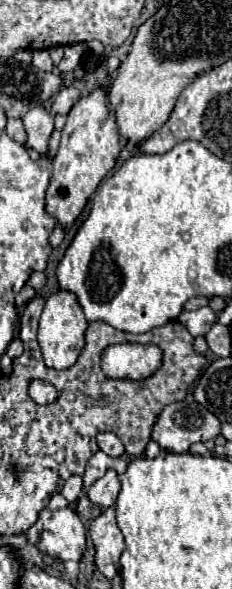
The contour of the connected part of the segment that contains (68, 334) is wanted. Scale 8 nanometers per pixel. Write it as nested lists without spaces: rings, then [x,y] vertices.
[[[68,291],[54,293],[44,305],[44,311],[40,317],[40,327],[38,327],[38,343],[40,343],[46,367],[50,367],[50,369],[72,367],[84,347],[84,329],[86,327],[88,327],[88,321],[84,317],[76,297],[72,297],[72,293],[68,293]]]

